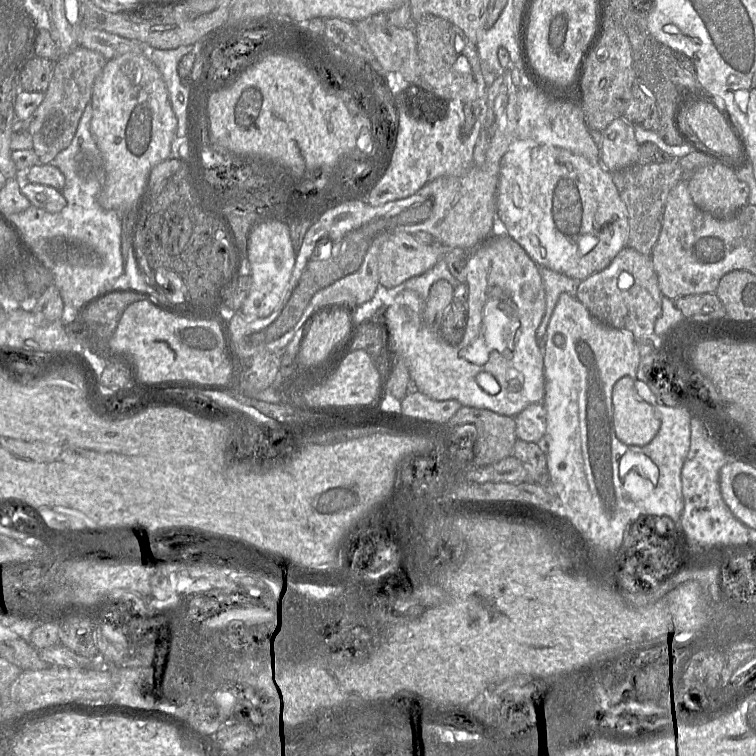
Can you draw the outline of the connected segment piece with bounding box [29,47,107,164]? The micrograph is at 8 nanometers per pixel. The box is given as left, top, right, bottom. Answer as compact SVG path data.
M78 47L54 63L54 73L44 92L44 99L29 120L32 150L40 163L50 164L58 153L67 148L76 133L86 105L91 101L93 85L107 59L98 52Z

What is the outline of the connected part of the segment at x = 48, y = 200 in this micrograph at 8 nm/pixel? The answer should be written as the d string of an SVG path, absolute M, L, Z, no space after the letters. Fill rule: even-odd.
M18 171L16 178L21 192L29 199L32 205L50 213L60 212L66 206L66 199L60 190L47 185L29 182Z

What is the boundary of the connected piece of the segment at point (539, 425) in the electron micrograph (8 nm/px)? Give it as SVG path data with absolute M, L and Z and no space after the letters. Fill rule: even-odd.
M533 403L514 417L516 437L527 442L540 441L546 432L546 409L542 403Z

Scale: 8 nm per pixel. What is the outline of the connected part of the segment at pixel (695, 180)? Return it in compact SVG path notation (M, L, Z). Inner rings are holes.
M720 163L698 170L687 182L696 206L716 218L730 218L748 204L747 183Z

